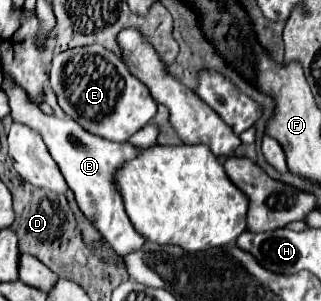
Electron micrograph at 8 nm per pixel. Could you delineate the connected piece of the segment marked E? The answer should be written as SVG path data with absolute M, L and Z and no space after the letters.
M100 45L76 47L54 55L50 85L66 115L80 123L88 133L108 141L126 141L156 115L156 101L150 95L150 89L136 79L112 51Z

